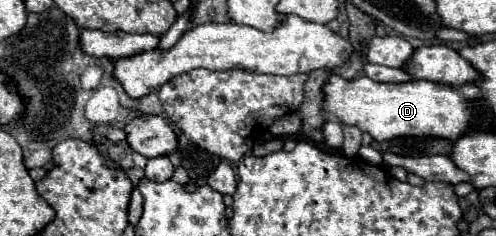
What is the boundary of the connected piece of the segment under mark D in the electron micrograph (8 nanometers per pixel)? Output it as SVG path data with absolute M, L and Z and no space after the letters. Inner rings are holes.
M331 74L323 84L323 110L333 114L339 122L357 126L361 132L369 132L377 142L399 136L439 136L455 140L471 126L469 100L479 96L475 84L449 86L429 80L413 80L403 84L383 84L357 76L345 80L339 74Z

